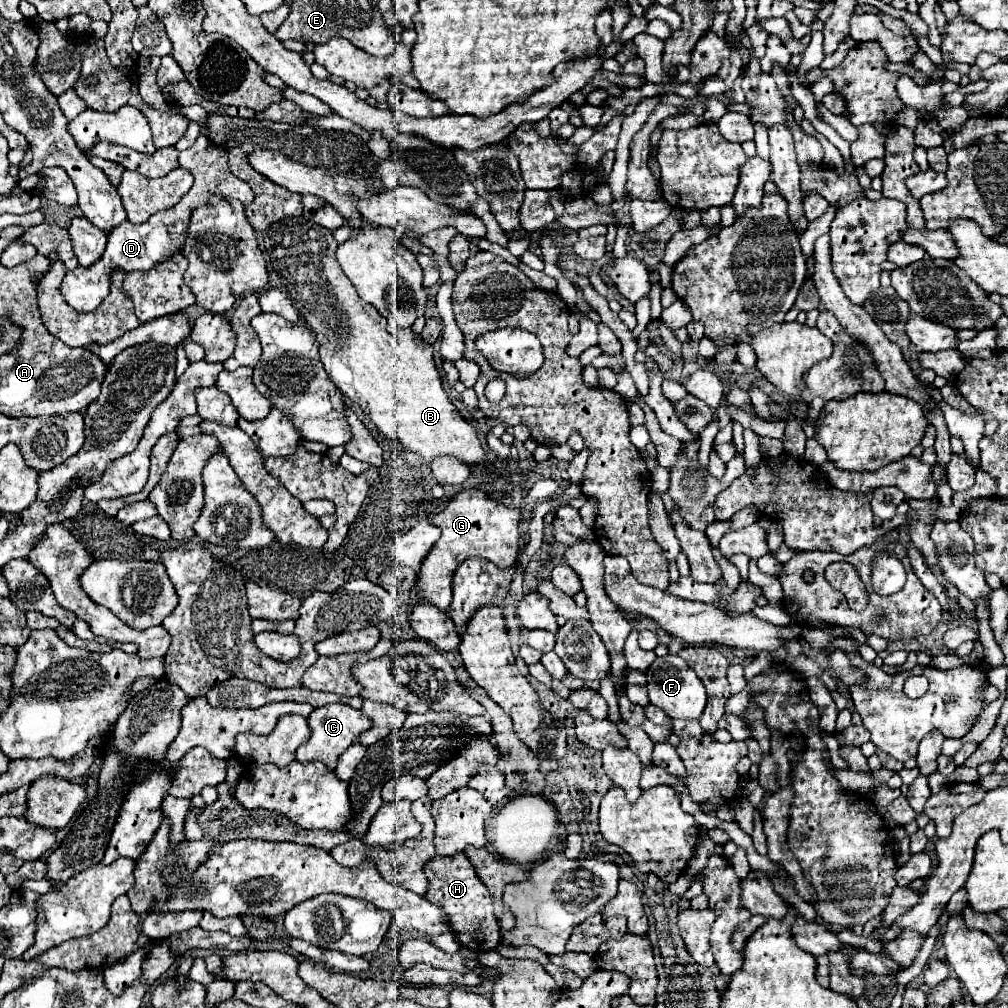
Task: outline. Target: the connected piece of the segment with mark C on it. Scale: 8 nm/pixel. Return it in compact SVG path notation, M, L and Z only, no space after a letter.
M335 703L335 705L313 709L313 713L309 715L309 727L311 727L311 739L297 749L295 759L297 761L321 761L329 771L333 771L337 767L339 755L357 739L357 733L371 727L371 721L361 711L349 705L343 705L343 703Z

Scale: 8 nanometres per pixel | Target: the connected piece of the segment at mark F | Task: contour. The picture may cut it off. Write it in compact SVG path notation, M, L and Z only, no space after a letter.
M665 655L653 661L653 665L645 671L645 677L649 679L647 683L647 693L649 701L657 707L661 707L671 719L697 719L703 709L705 709L705 687L701 679L695 675L695 671L681 659L673 655Z

